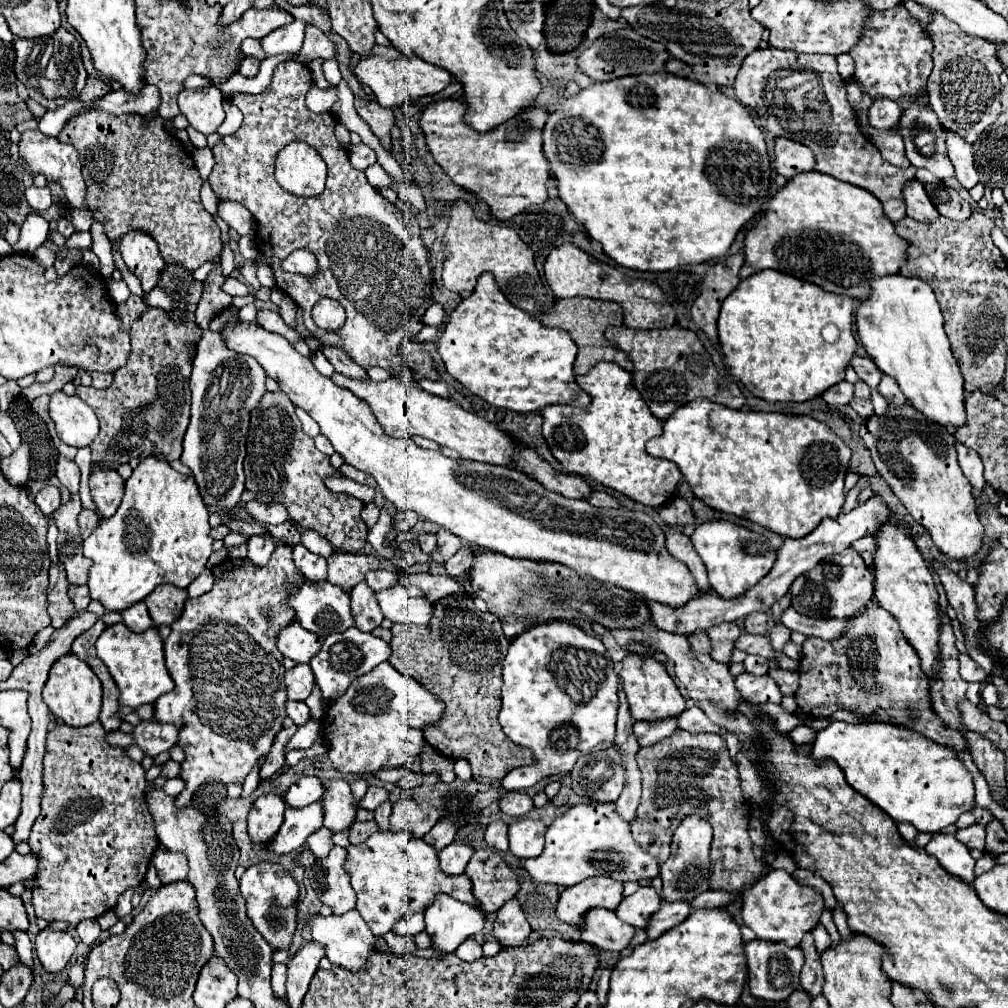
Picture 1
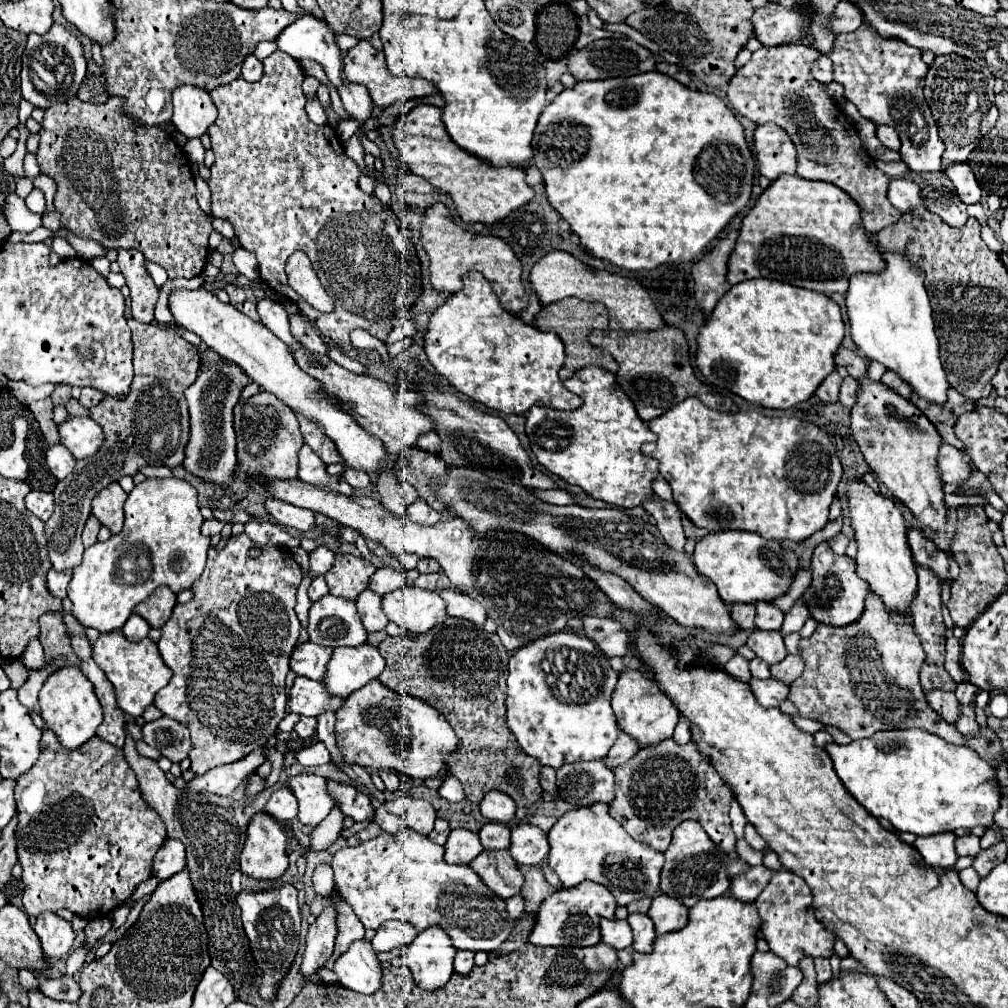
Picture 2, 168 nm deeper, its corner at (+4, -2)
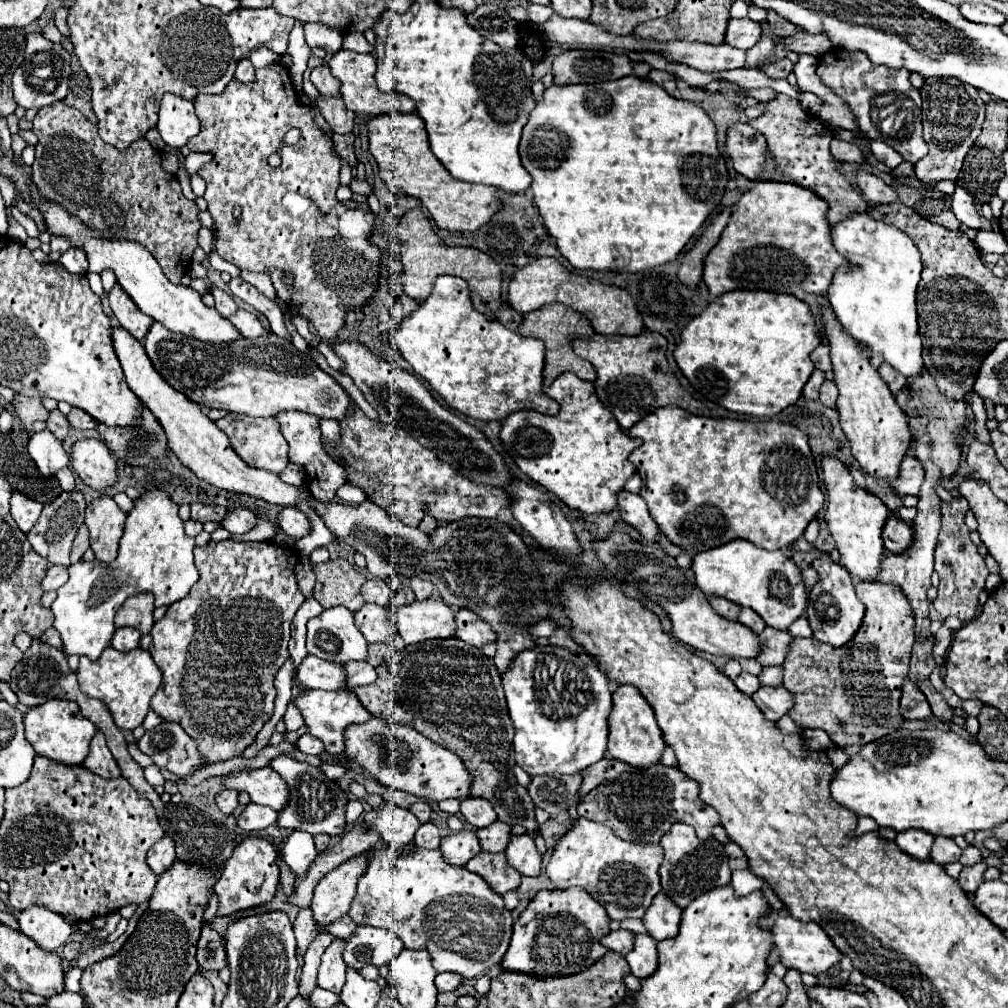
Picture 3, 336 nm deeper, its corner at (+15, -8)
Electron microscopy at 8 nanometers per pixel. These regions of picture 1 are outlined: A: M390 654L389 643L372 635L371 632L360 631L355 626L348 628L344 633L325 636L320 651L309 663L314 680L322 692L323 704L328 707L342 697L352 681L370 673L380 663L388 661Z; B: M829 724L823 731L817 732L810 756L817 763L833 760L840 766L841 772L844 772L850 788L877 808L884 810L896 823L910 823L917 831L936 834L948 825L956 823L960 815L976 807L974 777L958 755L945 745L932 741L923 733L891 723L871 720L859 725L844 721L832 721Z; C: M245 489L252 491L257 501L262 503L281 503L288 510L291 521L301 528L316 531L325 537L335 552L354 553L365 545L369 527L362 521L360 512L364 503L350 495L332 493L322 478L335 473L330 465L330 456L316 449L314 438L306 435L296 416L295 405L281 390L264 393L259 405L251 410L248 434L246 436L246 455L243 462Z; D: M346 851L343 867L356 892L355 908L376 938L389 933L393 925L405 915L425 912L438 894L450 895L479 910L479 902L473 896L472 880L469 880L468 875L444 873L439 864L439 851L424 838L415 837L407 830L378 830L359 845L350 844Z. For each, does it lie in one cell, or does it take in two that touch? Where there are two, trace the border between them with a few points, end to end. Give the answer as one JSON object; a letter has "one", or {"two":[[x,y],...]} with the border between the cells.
{"A":"one","B":"one","C":"one","D":"one"}

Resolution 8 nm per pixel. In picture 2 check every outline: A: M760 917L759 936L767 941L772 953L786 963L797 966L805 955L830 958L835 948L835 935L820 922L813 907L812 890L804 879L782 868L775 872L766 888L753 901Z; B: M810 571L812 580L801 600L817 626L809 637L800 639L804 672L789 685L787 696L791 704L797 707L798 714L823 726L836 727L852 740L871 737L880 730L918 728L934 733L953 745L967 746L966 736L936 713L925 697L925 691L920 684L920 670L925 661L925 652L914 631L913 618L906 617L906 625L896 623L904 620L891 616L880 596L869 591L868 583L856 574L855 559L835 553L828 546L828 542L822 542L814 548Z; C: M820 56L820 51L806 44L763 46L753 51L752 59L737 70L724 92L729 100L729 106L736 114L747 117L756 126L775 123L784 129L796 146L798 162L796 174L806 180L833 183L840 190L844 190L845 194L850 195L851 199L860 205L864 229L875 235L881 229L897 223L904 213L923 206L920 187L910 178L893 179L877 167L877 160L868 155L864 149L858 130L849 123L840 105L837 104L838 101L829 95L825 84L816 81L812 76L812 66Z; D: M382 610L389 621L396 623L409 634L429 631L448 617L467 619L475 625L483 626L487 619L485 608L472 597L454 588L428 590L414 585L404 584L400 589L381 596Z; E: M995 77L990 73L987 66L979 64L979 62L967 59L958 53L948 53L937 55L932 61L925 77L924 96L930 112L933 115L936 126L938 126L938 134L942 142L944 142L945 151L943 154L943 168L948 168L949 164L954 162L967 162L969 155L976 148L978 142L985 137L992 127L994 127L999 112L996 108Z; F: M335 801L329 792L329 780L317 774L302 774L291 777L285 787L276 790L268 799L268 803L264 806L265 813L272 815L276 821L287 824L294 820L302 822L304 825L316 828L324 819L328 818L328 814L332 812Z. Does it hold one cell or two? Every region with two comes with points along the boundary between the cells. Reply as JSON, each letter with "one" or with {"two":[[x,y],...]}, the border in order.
{"A":"one","B":{"two":[[871,592],[865,598],[863,610],[856,620],[843,626],[817,624]]},"C":{"two":[[892,178],[889,181],[886,195],[903,213]]},"D":{"two":[[436,592],[444,602],[445,612],[449,616]]},"E":"one","F":{"two":[[286,784],[297,800],[297,819]]}}

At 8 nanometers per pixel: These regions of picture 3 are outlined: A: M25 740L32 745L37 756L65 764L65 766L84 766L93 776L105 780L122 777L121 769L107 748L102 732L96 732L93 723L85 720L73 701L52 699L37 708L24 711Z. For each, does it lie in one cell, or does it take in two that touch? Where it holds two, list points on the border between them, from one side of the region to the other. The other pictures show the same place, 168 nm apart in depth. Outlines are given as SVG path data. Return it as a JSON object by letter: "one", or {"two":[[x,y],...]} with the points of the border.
{"A":{"two":[[96,732],[91,739],[91,744],[83,764]]}}

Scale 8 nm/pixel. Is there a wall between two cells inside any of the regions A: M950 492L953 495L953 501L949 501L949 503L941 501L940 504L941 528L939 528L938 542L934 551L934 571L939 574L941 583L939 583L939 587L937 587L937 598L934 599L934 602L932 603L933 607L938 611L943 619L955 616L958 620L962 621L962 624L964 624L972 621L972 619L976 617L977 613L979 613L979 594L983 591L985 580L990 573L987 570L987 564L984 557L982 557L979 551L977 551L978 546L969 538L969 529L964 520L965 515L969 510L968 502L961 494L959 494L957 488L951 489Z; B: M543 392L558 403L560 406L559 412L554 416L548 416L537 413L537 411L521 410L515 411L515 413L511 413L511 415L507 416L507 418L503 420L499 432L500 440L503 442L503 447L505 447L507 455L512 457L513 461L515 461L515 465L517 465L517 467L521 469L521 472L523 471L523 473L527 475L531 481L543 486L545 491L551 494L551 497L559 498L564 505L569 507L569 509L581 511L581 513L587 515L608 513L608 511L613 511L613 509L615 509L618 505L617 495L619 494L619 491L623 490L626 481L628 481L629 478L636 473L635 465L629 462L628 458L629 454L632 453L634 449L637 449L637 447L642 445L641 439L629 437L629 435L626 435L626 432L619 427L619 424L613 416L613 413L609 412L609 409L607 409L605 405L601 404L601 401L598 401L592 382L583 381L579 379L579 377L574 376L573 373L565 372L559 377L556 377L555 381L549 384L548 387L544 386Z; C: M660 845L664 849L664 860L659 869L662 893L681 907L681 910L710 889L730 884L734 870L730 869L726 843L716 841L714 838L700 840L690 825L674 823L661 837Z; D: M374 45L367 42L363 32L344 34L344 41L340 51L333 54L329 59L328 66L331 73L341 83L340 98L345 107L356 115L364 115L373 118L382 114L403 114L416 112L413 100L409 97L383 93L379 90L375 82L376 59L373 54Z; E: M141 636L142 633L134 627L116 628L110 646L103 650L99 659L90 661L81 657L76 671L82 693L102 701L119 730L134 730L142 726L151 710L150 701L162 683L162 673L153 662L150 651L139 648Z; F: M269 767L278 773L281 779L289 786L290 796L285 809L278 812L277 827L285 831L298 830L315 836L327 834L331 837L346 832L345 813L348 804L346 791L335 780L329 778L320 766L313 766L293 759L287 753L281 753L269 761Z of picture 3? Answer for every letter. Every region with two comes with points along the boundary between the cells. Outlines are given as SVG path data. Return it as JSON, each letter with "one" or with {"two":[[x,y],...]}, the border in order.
{"A":"one","B":"one","C":"one","D":{"two":[[342,48],[357,52],[372,53]]},"E":{"two":[[109,646],[122,651],[138,648]]},"F":"one"}

